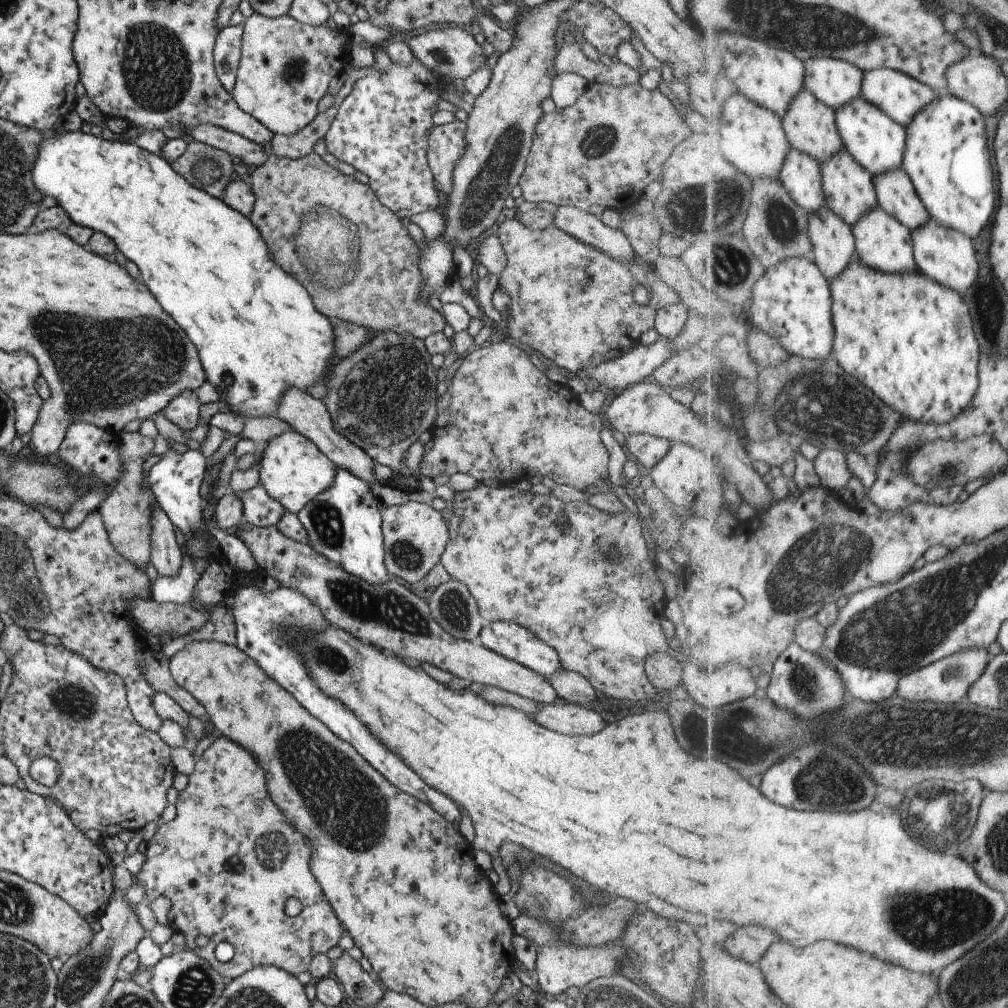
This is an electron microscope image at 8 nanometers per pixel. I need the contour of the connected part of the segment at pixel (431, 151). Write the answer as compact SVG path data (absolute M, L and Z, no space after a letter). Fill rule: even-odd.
M454 119L443 125L433 126L428 136L426 160L437 188L445 197L451 192L453 166L465 150L466 124Z

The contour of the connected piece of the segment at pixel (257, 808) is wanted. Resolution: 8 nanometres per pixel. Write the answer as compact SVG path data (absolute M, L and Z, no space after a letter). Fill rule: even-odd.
M218 736L211 742L211 746L201 753L201 756L195 761L193 765L193 772L187 777L187 786L177 793L177 801L175 806L175 816L169 822L158 821L158 827L155 830L153 836L146 842L145 851L143 854L143 864L139 872L132 876L132 881L137 882L144 890L143 902L147 904L155 900L159 896L165 896L169 898L171 902L171 908L167 912L167 922L172 932L181 934L185 938L185 949L193 951L199 958L207 960L209 966L221 974L226 980L231 980L236 976L241 976L247 970L255 968L256 966L274 966L280 968L283 972L291 974L296 977L297 974L307 970L311 958L316 954L326 954L326 952L337 945L338 940L345 933L343 925L333 912L333 909L329 906L326 897L322 895L319 883L313 878L311 871L309 870L309 854L311 854L311 848L309 848L309 842L299 834L296 830L293 830L293 826L287 822L285 814L277 808L269 800L267 796L267 790L264 787L263 771L259 768L257 760L247 752L243 750L241 746L237 746L235 742L231 742L225 736ZM289 898L295 898L299 900L301 904L301 912L293 918L289 918L285 912L283 912L283 902L289 900ZM203 935L207 938L207 944L199 947L195 943L195 939ZM220 942L227 942L231 944L233 948L233 956L226 962L219 962L213 956L213 950L215 946Z

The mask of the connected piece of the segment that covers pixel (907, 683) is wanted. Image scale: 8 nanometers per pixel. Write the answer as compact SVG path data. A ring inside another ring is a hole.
M969 648L968 650L961 650L957 654L947 656L938 660L937 662L929 664L909 673L909 676L903 676L897 688L897 694L903 700L925 700L925 702L934 702L939 704L955 704L961 702L969 690L969 686L973 684L985 670L985 666L991 659L991 655L987 653L987 648Z

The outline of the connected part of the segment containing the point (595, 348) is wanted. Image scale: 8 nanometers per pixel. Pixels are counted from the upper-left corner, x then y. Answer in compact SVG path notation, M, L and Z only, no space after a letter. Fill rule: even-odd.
M514 217L511 220L501 222L497 226L496 236L499 239L501 248L506 256L505 266L503 267L501 274L498 276L499 288L501 288L509 297L507 317L503 321L503 325L507 327L508 334L511 338L517 339L531 349L539 352L544 358L547 358L547 360L550 360L555 364L557 369L565 371L565 373L573 374L577 372L582 375L585 370L591 370L591 366L588 366L588 363L591 363L596 367L602 362L621 358L623 354L627 354L627 352L633 347L639 345L639 336L641 336L643 332L647 332L647 330L654 328L655 314L657 314L659 308L684 301L677 297L678 294L676 294L672 288L659 280L658 275L655 274L653 270L649 270L649 268L647 268L647 262L643 261L641 258L637 260L637 262L633 262L633 264L631 264L631 262L619 262L619 260L613 260L613 258L609 258L607 254L600 254L600 252L597 252L594 248L581 244L579 240L573 238L573 236L569 236L566 232L559 230L553 224L547 226L547 228L543 228L543 230L531 229L521 224L517 221L517 218ZM636 285L643 286L649 293L650 299L646 305L637 304L637 302L633 300L632 294Z

